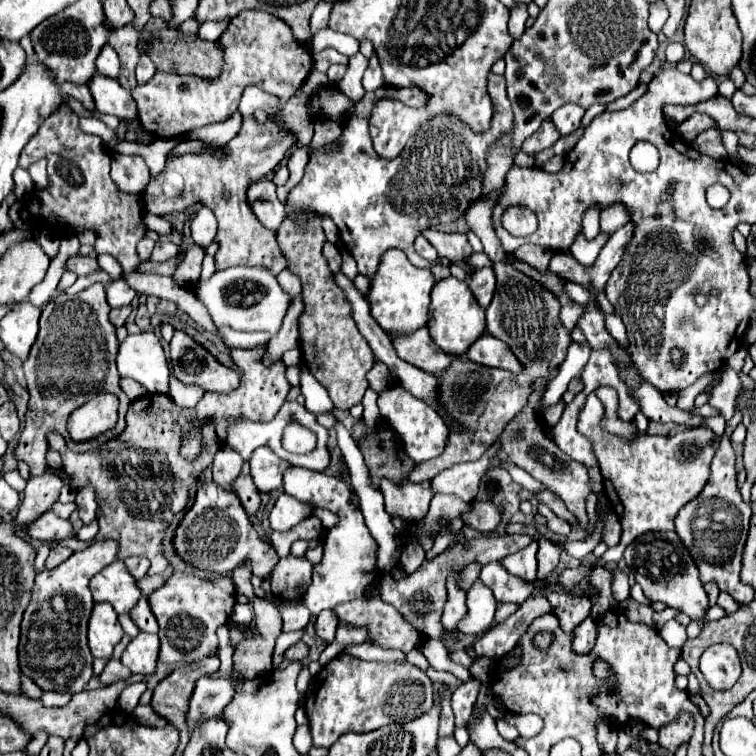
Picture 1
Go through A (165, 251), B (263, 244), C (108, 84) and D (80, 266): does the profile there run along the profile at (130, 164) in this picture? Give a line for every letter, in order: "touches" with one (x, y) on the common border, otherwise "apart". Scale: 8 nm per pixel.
A: apart
B: touches (146, 185)
C: apart
D: apart

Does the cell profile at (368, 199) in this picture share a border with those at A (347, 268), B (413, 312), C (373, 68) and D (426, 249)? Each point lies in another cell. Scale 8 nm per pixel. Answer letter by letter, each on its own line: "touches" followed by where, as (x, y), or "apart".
A: touches (353, 259)
B: touches (404, 254)
C: touches (374, 90)
D: touches (417, 252)

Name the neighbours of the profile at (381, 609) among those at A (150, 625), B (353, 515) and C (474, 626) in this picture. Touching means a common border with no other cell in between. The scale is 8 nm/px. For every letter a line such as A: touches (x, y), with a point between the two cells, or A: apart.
A: apart
B: touches (348, 601)
C: apart

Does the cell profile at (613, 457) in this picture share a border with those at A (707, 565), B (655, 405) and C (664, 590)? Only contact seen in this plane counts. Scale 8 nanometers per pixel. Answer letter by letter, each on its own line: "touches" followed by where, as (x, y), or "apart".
A: touches (701, 490)
B: touches (695, 426)
C: touches (644, 533)

